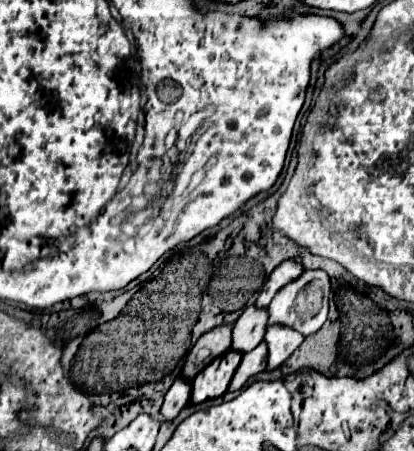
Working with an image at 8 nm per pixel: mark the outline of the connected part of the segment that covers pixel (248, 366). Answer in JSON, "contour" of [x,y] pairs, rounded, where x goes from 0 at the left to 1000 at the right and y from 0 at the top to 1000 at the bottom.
{"contour":[[[633,758],[633,763],[623,763],[623,772],[614,772],[614,780],[599,780],[585,789],[585,803],[570,816],[551,865],[585,860],[614,829],[643,820],[643,812],[647,812],[647,767],[643,767],[643,758]]]}

